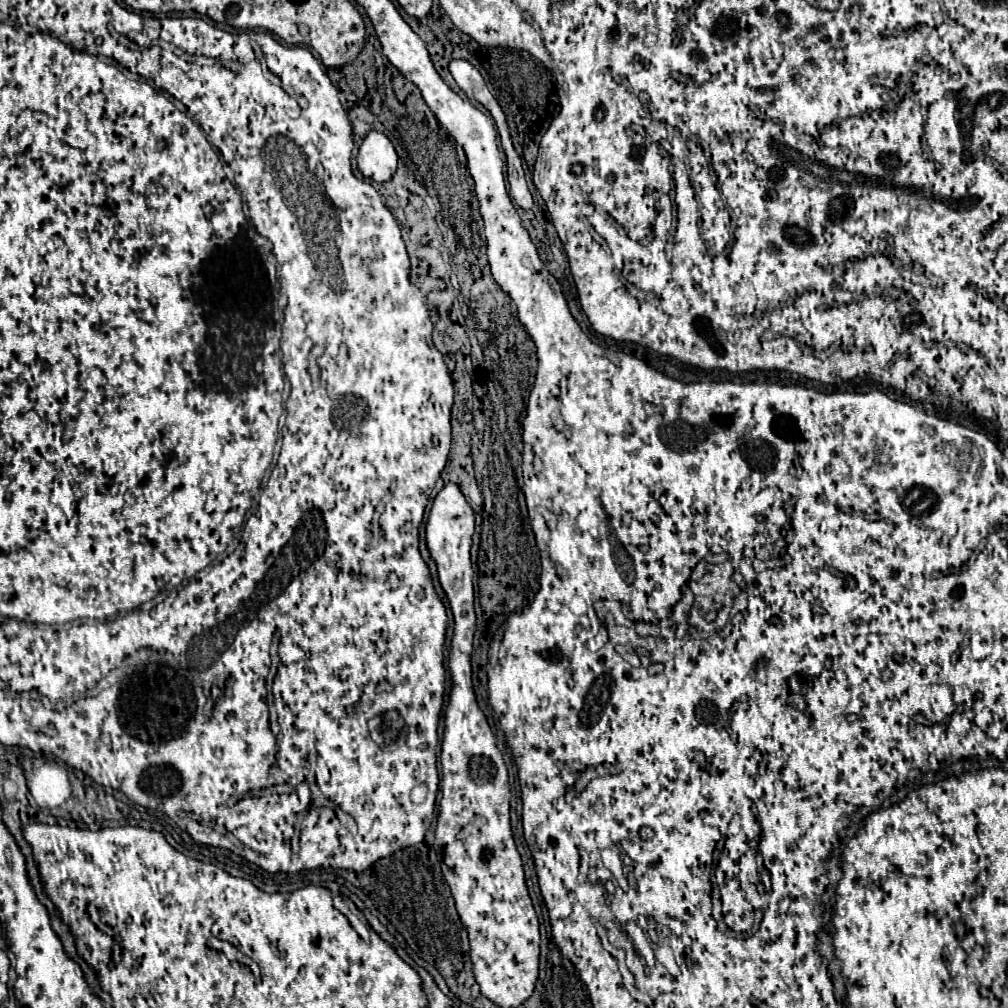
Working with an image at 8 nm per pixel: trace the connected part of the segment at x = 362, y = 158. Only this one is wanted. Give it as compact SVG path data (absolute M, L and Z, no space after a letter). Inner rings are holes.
M370 131L360 145L356 163L364 177L384 183L384 181L390 181L392 175L396 173L398 155L394 151L392 141L384 133Z

